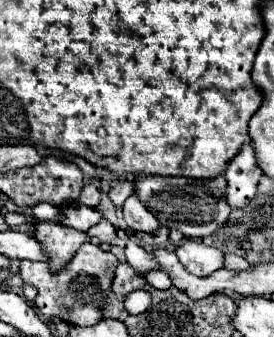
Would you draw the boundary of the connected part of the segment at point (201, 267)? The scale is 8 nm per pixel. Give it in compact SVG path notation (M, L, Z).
M183 242L175 254L179 256L181 264L191 272L191 274L197 274L201 278L205 276L211 276L211 272L223 268L225 264L225 254L217 248L211 248L211 246L205 246L205 244L199 244L199 242Z

